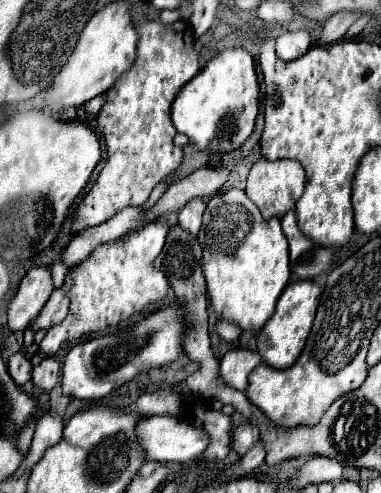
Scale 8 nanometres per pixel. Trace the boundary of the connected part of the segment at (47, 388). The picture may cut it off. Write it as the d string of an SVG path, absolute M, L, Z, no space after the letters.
M43 357L43 361L33 367L33 379L31 381L43 395L49 395L57 385L59 373L61 373L59 363L53 357Z

